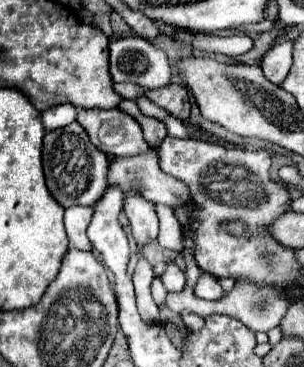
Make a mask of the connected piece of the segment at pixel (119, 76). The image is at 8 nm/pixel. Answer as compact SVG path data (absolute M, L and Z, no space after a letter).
M120 37L110 43L110 75L116 83L136 83L160 89L170 83L172 69L166 53L144 37Z

